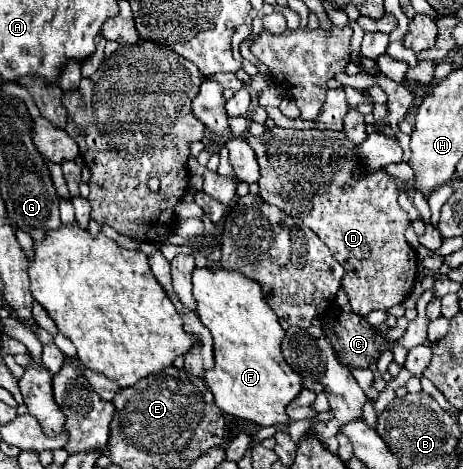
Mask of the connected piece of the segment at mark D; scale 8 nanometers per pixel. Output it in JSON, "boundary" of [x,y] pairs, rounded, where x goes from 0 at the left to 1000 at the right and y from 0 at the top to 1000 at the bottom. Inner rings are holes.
{"boundary":[[[587,271],[566,288],[531,288],[536,309],[549,318],[562,352],[562,420],[592,441],[605,441],[618,458],[644,458],[717,535],[726,557],[747,574],[739,591],[739,616],[752,629],[752,646],[765,667],[795,672],[808,659],[842,659],[873,646],[894,616],[903,582],[903,544],[877,518],[873,493],[881,484],[881,458],[860,437],[860,390],[829,360],[790,373],[778,386],[756,382],[765,335],[765,309],[752,301],[743,279],[635,279]]]}

